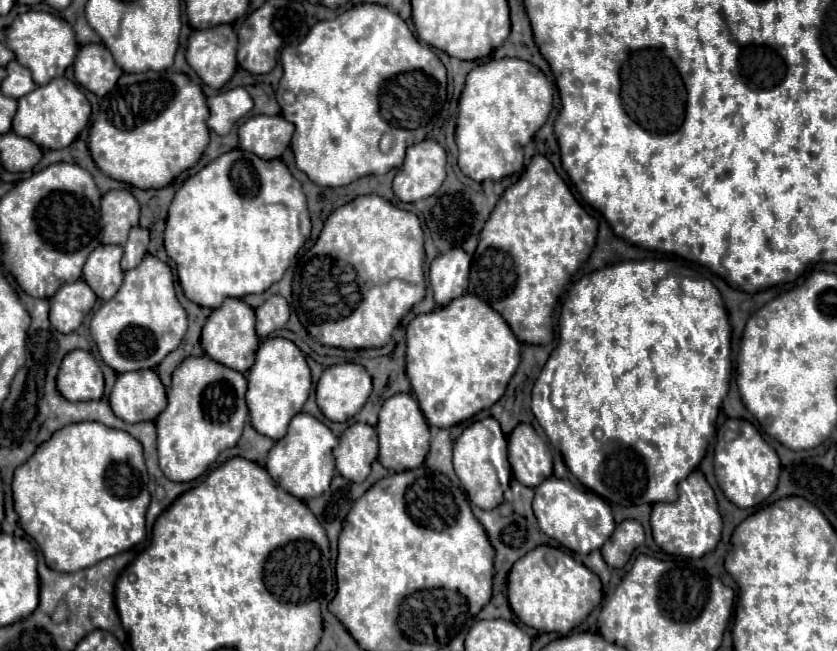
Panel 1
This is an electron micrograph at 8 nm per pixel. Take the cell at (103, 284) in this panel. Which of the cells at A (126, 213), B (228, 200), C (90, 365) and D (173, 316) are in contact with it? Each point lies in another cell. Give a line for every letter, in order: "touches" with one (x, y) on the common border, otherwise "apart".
A: touches (112, 244)
B: apart
C: apart
D: touches (117, 290)

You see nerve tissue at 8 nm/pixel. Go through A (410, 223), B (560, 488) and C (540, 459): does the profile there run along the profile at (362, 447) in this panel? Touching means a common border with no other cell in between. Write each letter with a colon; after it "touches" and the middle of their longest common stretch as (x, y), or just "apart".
A: apart
B: apart
C: apart

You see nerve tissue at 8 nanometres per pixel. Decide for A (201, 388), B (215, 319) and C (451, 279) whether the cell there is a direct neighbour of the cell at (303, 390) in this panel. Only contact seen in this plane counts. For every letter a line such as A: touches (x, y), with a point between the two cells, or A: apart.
A: touches (245, 398)
B: touches (255, 356)
C: apart

